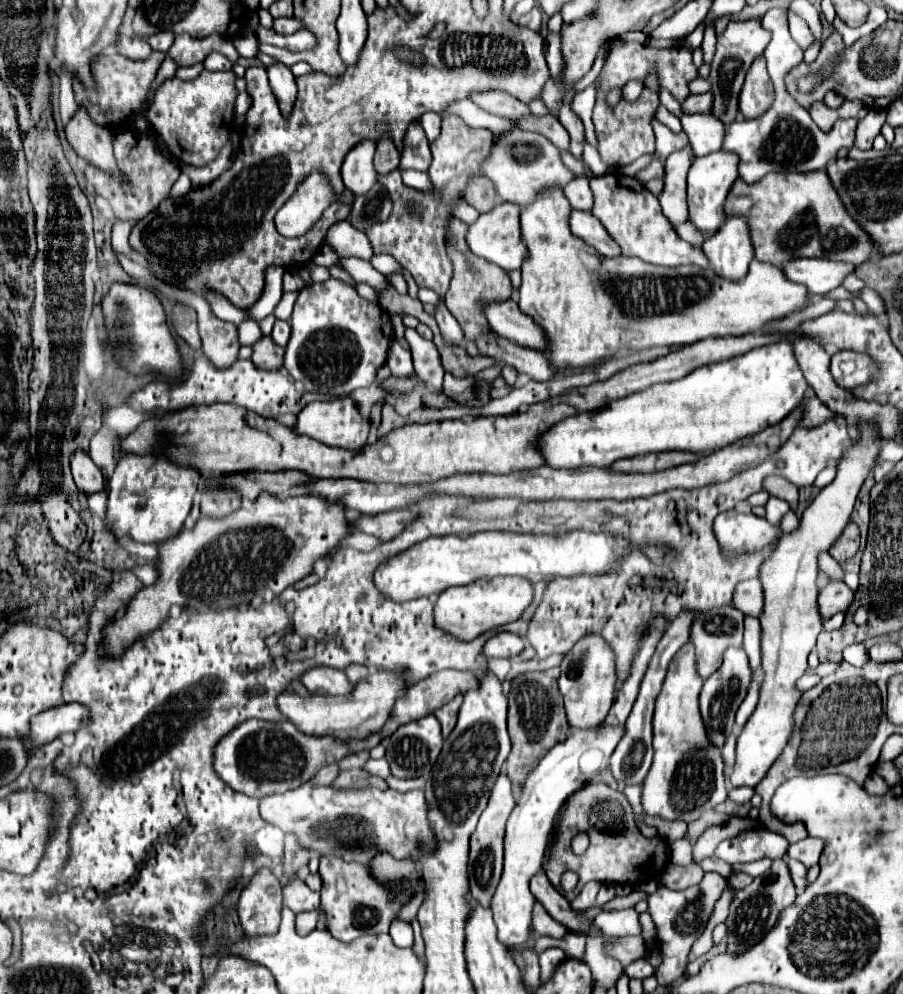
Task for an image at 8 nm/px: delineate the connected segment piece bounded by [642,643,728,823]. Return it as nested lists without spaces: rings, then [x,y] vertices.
[[[686,643],[670,661],[662,691],[656,699],[654,709],[654,761],[648,771],[648,777],[644,781],[642,791],[642,805],[648,815],[658,815],[662,819],[680,819],[680,821],[694,821],[706,811],[708,799],[718,799],[718,805],[728,799],[726,791],[726,779],[724,779],[724,759],[722,749],[716,747],[710,737],[706,735],[706,727],[700,715],[698,707],[698,693],[702,689],[702,677],[698,677],[696,665],[694,665],[694,647]]]

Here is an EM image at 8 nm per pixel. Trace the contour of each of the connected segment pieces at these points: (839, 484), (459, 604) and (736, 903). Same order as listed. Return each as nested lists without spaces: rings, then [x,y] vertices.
[[[862,429],[854,449],[850,449],[850,453],[846,453],[846,457],[838,463],[836,479],[826,485],[804,511],[800,529],[796,533],[782,535],[772,557],[762,565],[760,581],[764,587],[764,613],[760,623],[764,683],[760,687],[756,711],[744,725],[736,743],[736,763],[730,771],[732,787],[756,787],[776,761],[778,753],[782,753],[790,737],[794,705],[800,699],[800,693],[796,691],[796,679],[806,673],[808,653],[816,647],[816,637],[822,631],[822,619],[814,609],[814,601],[818,597],[818,553],[830,549],[834,537],[838,537],[838,533],[842,533],[842,529],[848,525],[856,495],[866,475],[874,467],[870,461],[874,461],[878,455],[876,441],[878,437],[874,437],[870,429]]]
[[[494,577],[494,581],[476,581],[474,585],[446,589],[436,601],[434,619],[440,629],[446,629],[458,639],[470,641],[494,627],[518,621],[530,607],[532,599],[534,599],[532,581],[520,577]]]
[[[706,857],[706,859],[700,861],[700,867],[704,871],[716,871],[716,873],[720,873],[726,879],[728,889],[732,889],[732,893],[734,893],[734,899],[732,899],[732,905],[730,905],[730,915],[726,919],[726,925],[728,925],[728,937],[726,937],[728,945],[726,945],[726,951],[728,953],[746,953],[748,949],[752,949],[754,945],[758,945],[766,937],[766,933],[774,927],[778,915],[786,907],[794,905],[796,889],[794,889],[794,883],[790,879],[790,873],[788,873],[788,867],[786,867],[784,859],[776,859],[772,863],[772,867],[764,875],[756,877],[744,889],[734,889],[730,885],[730,865],[726,865],[724,861],[718,861],[716,857]]]

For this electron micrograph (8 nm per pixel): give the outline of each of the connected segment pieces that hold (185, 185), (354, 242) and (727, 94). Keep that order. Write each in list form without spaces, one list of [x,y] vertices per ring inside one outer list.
[[[182,173],[182,175],[178,177],[178,181],[174,183],[170,197],[182,197],[182,195],[186,195],[186,193],[190,191],[190,187],[192,187],[192,181],[190,181],[190,177],[188,177],[186,173]]]
[[[340,221],[334,223],[328,229],[326,241],[330,247],[334,247],[334,251],[338,251],[342,257],[360,257],[360,259],[370,259],[372,257],[372,245],[370,239],[366,237],[366,233],[352,229],[350,223]]]
[[[748,19],[748,21],[730,21],[728,27],[716,37],[716,53],[710,65],[710,77],[708,81],[712,83],[712,115],[718,117],[724,125],[732,123],[736,119],[738,113],[738,97],[740,97],[740,89],[744,85],[744,77],[748,67],[752,65],[752,61],[764,53],[766,45],[770,41],[770,33],[766,33],[766,29],[762,29],[758,19]]]

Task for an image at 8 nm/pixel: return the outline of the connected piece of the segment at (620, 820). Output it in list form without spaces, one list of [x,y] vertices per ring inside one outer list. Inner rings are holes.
[[[590,783],[570,795],[566,805],[560,809],[556,827],[552,831],[552,839],[546,851],[546,861],[544,861],[544,873],[548,875],[550,883],[568,899],[572,901],[584,883],[588,881],[600,881],[600,883],[616,883],[616,885],[634,885],[644,879],[646,865],[650,863],[650,879],[656,877],[656,873],[664,867],[660,865],[654,855],[656,851],[664,845],[664,839],[660,835],[654,837],[644,837],[634,821],[634,811],[630,803],[626,801],[620,791],[608,787],[606,783]],[[578,833],[588,833],[590,847],[586,849],[584,855],[576,857],[570,851],[570,841]],[[564,871],[576,871],[580,881],[572,893],[564,893],[560,885],[560,877]]]

